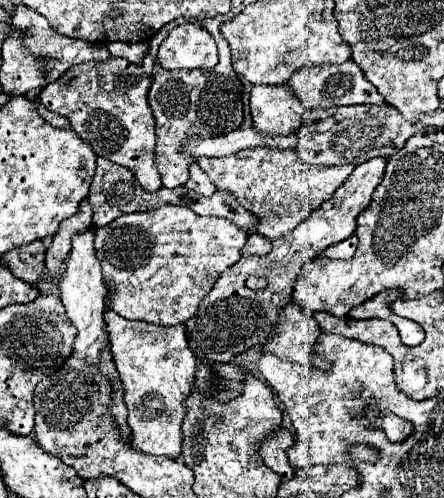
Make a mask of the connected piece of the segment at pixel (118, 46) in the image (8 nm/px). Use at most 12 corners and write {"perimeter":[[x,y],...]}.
{"perimeter":[[105,43],[111,55],[141,65],[147,43]]}

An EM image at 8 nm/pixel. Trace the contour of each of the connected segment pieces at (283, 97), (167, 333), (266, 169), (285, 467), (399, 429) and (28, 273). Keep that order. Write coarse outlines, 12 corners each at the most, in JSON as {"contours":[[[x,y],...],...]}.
{"contours":[[[253,85],[253,127],[289,135],[305,103],[289,85]],[[105,311],[133,447],[177,459],[197,357],[183,325]],[[295,149],[199,157],[219,189],[279,239],[329,201],[353,167]],[[279,429],[259,449],[265,465],[281,479],[291,479],[291,433]],[[381,411],[373,427],[391,443],[401,443],[413,433],[413,423],[391,411]],[[33,241],[1,257],[19,279],[39,285],[45,245]]]}

